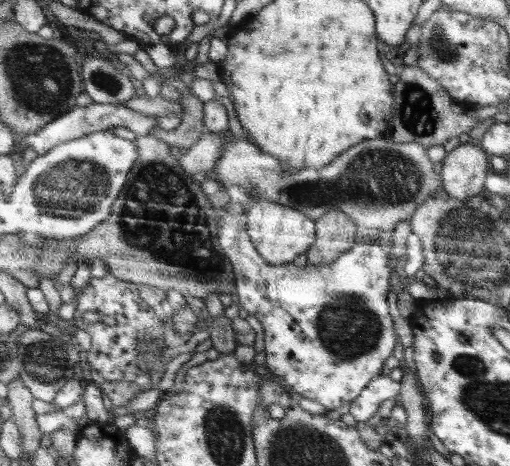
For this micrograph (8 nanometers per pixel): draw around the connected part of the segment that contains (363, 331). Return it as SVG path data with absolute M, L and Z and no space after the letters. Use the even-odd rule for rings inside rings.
M222 210L220 216L220 229L219 229L219 244L223 246L225 254L231 261L235 269L235 277L237 284L237 292L240 299L240 306L253 315L260 321L264 329L264 349L266 356L266 369L269 370L274 376L278 376L296 393L301 399L308 399L318 401L324 405L328 410L336 410L346 403L352 402L360 392L372 379L381 375L380 371L384 369L384 361L392 355L394 351L394 329L392 329L392 317L388 315L388 303L386 303L386 293L388 293L388 279L390 279L390 267L388 267L388 257L386 253L380 249L378 242L357 242L347 252L344 252L338 259L330 264L314 265L307 263L304 266L297 267L290 264L269 264L261 255L259 250L255 248L255 244L251 241L250 233L248 233L247 222L244 215L234 216L233 213L228 213Z

